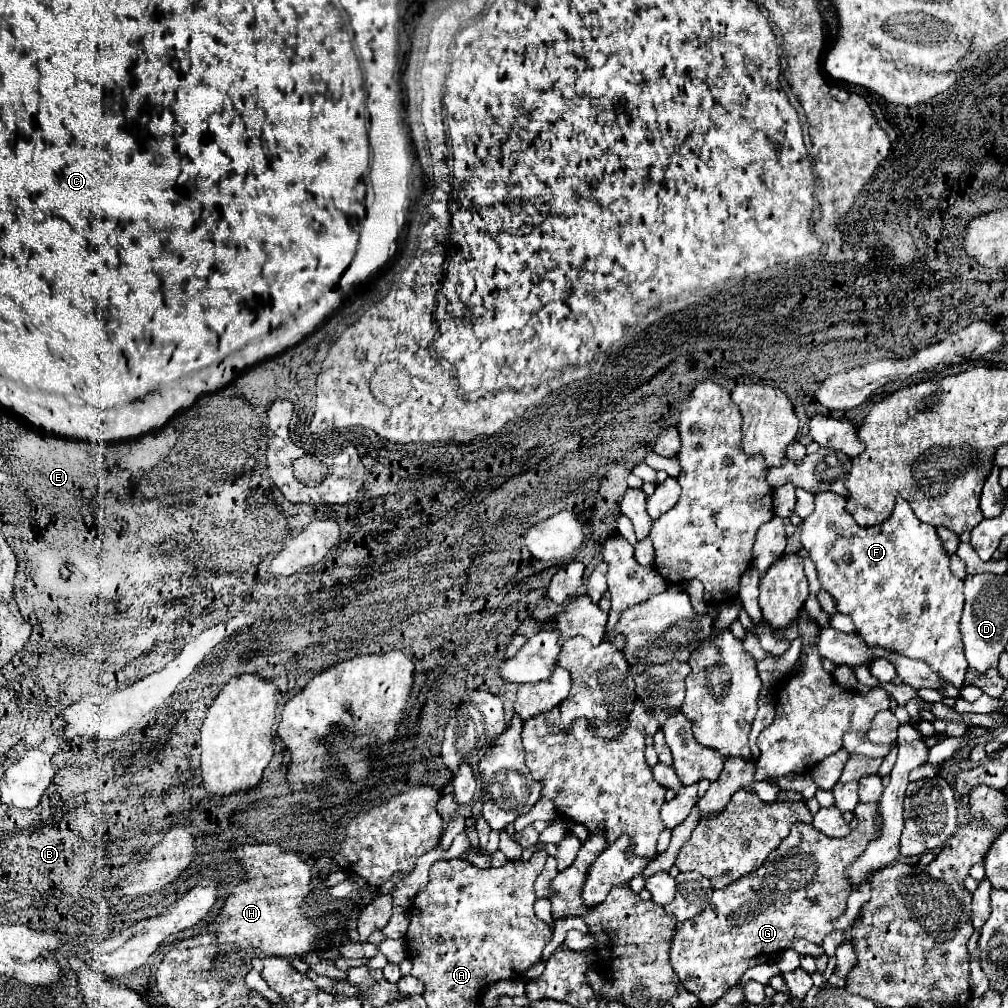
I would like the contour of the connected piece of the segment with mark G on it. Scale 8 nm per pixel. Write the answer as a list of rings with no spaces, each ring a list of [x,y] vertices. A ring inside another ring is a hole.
[[[857,804],[859,826],[851,830],[847,838],[829,838],[815,830],[811,824],[797,822],[791,826],[789,836],[767,856],[757,872],[743,876],[723,890],[713,890],[707,908],[691,920],[677,924],[677,934],[671,944],[671,966],[677,972],[681,984],[699,996],[705,1006],[713,1006],[731,986],[735,986],[741,974],[753,964],[775,962],[783,950],[787,950],[795,940],[805,938],[821,946],[823,938],[833,932],[833,920],[837,920],[847,910],[847,898],[851,894],[851,884],[847,884],[845,870],[853,864],[867,848],[867,844],[877,836],[877,812],[875,804]]]

